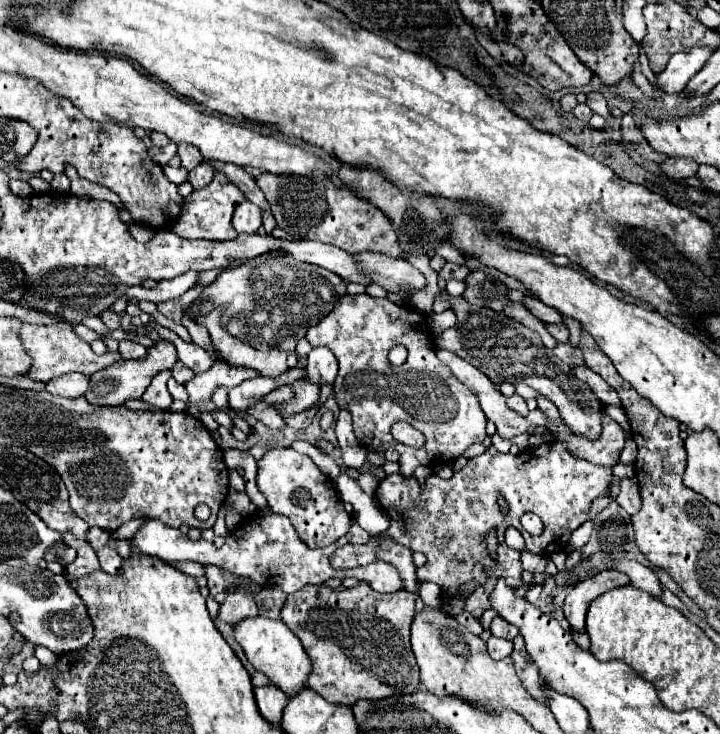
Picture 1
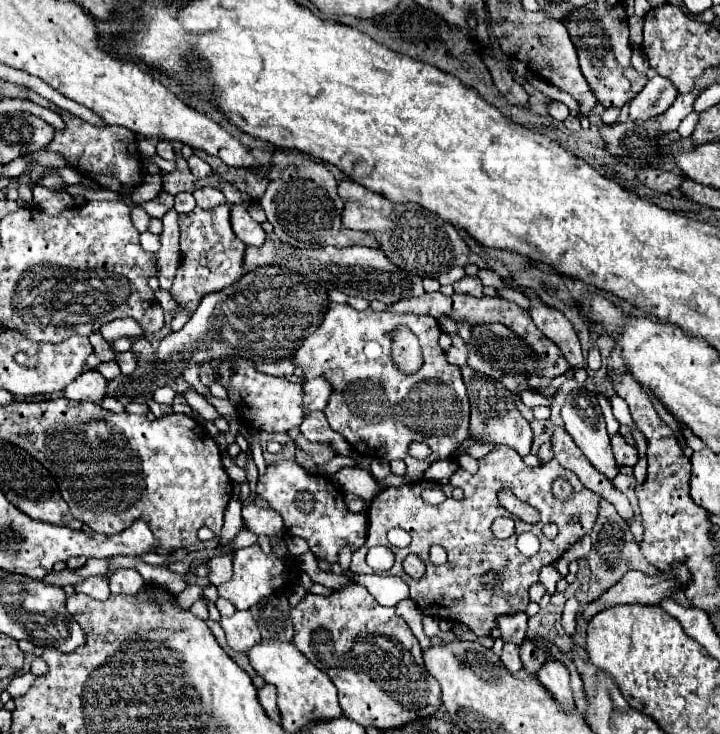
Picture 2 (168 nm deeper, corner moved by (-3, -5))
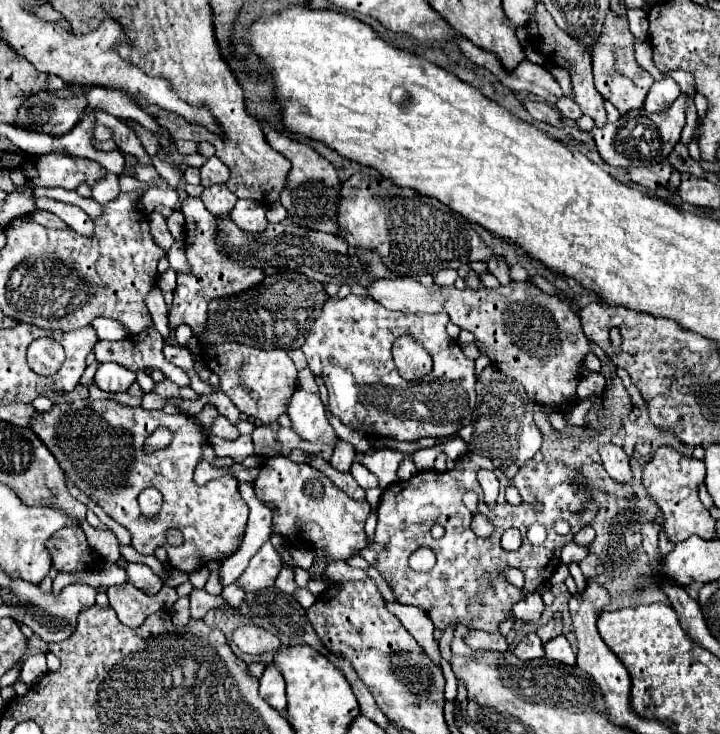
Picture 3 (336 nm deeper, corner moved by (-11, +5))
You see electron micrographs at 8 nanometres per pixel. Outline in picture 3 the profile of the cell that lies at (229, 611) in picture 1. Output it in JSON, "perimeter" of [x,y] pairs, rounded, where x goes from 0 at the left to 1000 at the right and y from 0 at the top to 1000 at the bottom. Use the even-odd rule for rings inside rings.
{"perimeter":[[[353,850],[328,856],[322,864],[322,872],[333,883],[333,888],[350,891],[350,894],[361,894],[367,888],[386,886],[386,880],[389,880],[389,872],[381,864],[369,861],[361,853],[353,853]]]}

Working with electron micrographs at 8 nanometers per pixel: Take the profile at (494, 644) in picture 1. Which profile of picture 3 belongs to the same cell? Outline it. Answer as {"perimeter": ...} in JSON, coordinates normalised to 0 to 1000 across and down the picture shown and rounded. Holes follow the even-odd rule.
{"perimeter":[[[733,864],[731,869],[722,872],[722,877],[717,880],[714,891],[722,899],[742,899],[742,896],[753,896],[756,894],[756,883],[753,883],[753,872],[744,864]]]}

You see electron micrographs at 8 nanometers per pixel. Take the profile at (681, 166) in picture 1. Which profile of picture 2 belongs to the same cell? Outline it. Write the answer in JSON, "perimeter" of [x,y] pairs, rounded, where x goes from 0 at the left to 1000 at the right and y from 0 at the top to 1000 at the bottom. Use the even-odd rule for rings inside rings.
{"perimeter":[[[894,229],[889,237],[886,237],[889,248],[894,248],[900,256],[906,259],[914,259],[914,262],[931,262],[936,256],[942,256],[947,251],[947,240],[936,237],[936,234],[925,234],[925,232],[917,232],[917,229]]]}

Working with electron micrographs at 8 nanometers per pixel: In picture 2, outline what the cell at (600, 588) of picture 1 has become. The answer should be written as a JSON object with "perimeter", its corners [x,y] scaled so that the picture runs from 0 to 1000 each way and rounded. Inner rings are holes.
{"perimeter":[[[939,768],[931,782],[919,785],[897,785],[892,779],[875,777],[861,793],[828,815],[828,820],[811,826],[806,839],[819,845],[831,831],[856,823],[917,823],[919,815],[931,812],[936,801],[950,798],[950,793],[956,793],[956,777],[947,768]]]}

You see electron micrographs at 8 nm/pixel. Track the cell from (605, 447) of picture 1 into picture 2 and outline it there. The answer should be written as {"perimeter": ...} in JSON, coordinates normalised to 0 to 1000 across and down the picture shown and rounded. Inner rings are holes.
{"perimeter":[[[861,591],[850,594],[850,613],[853,613],[853,624],[856,624],[858,638],[881,635],[886,629],[886,613],[881,608],[875,608],[869,602],[869,597]]]}

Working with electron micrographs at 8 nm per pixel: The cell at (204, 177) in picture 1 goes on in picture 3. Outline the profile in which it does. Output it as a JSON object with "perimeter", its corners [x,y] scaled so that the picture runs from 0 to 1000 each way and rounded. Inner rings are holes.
{"perimeter":[[[300,251],[300,253],[292,253],[292,256],[283,256],[281,262],[281,275],[283,281],[289,283],[289,289],[294,289],[297,294],[311,294],[311,292],[319,292],[325,278],[328,278],[328,267],[311,253],[311,251]]]}

